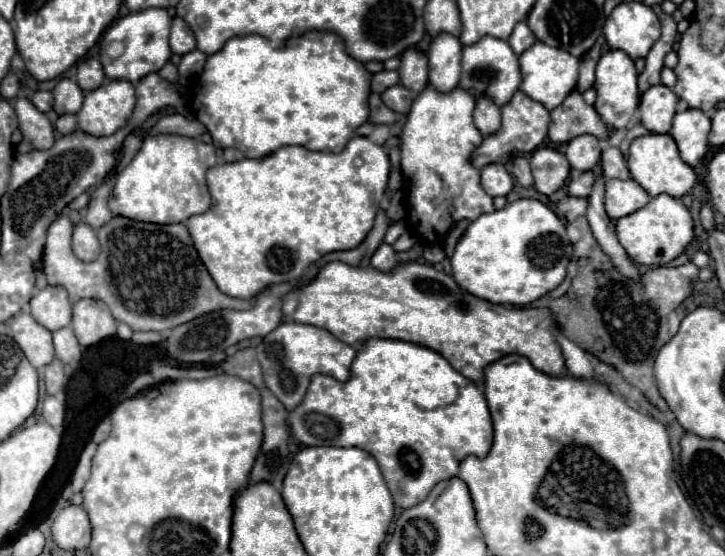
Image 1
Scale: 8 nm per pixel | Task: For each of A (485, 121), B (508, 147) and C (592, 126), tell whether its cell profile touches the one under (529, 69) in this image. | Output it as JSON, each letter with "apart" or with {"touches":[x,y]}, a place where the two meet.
{"A":"apart","B":{"touches":[534,99]},"C":{"touches":[563,100]}}

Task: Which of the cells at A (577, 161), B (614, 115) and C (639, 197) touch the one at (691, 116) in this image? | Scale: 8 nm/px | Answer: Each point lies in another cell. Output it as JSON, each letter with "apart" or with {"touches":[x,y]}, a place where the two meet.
{"A":"apart","B":"apart","C":"apart"}

